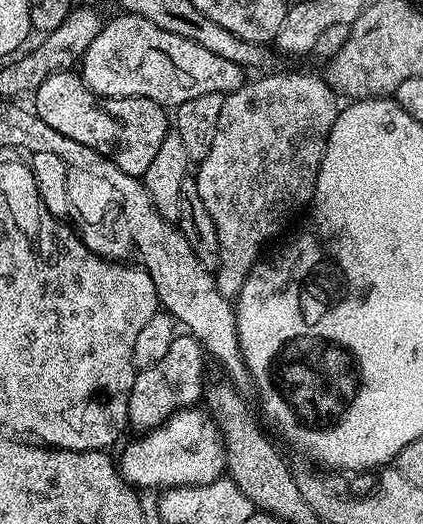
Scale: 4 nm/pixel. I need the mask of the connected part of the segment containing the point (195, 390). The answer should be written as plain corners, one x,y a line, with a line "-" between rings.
189,334
175,335
164,358
160,358
160,362
152,362
152,366
141,369
135,375
130,395
126,397
129,427
138,428
139,433
148,432
152,428
159,428
174,413
195,407
203,399
202,370
206,363
207,357
197,338

